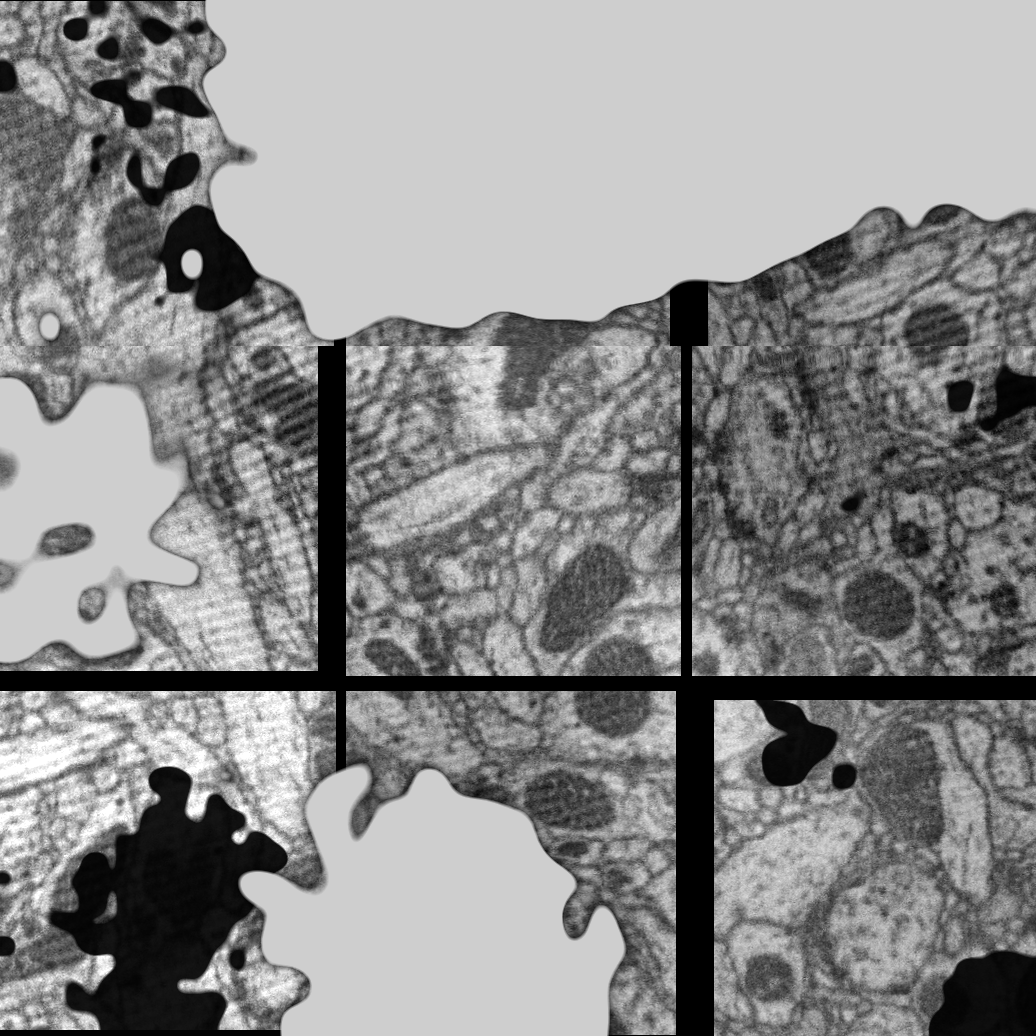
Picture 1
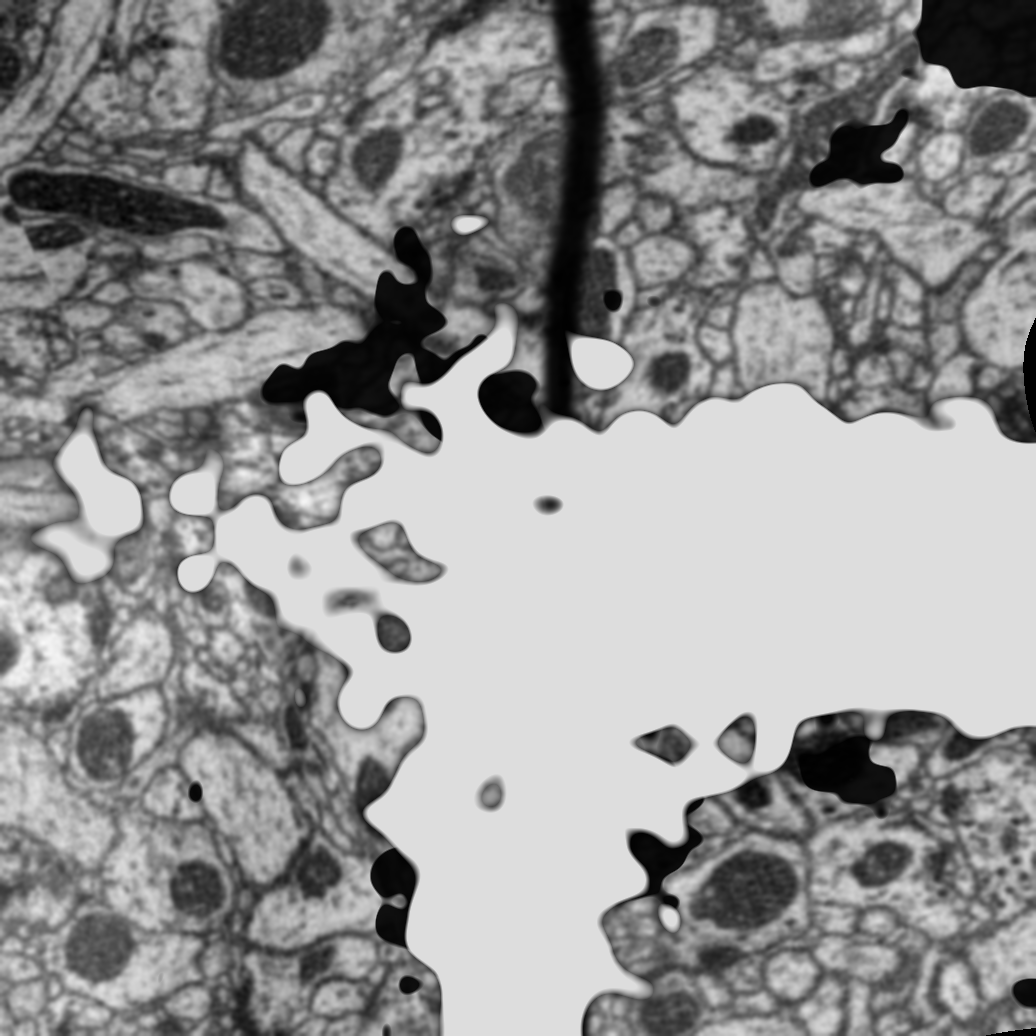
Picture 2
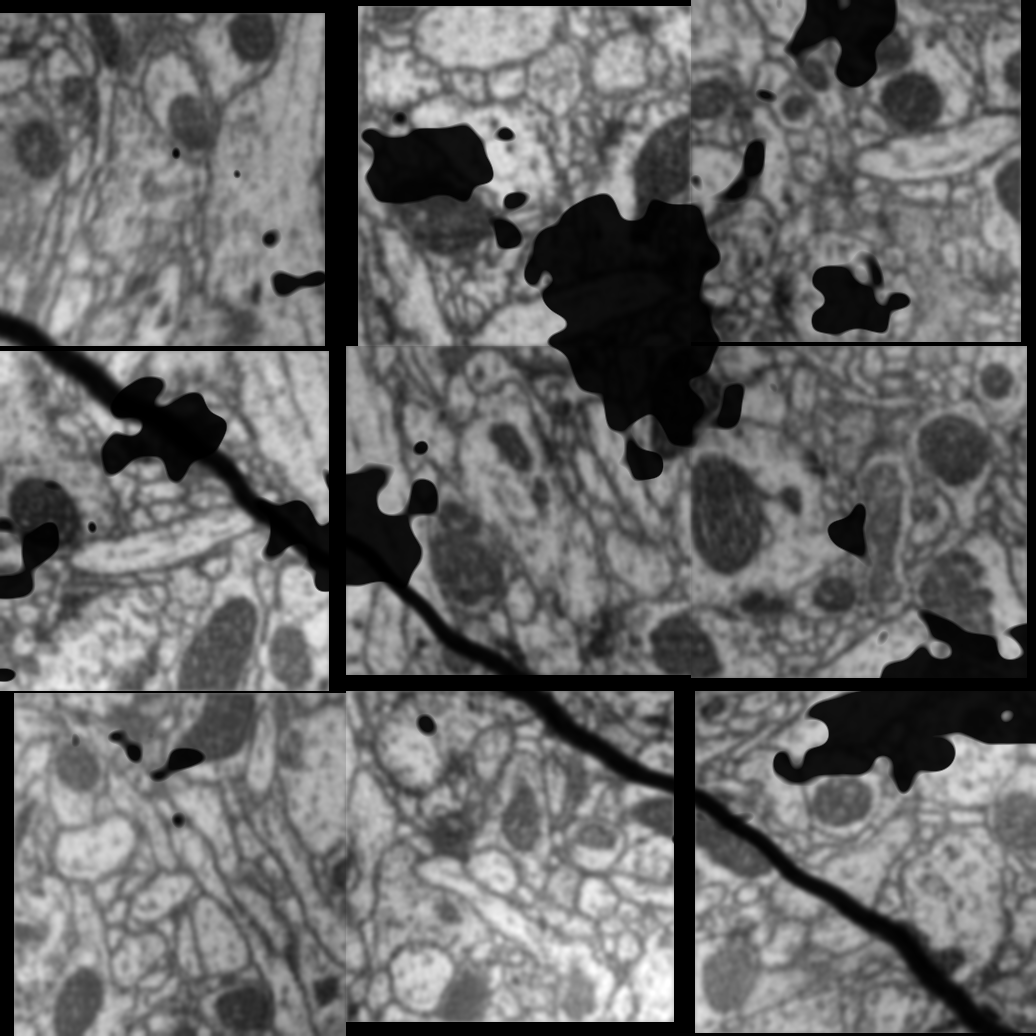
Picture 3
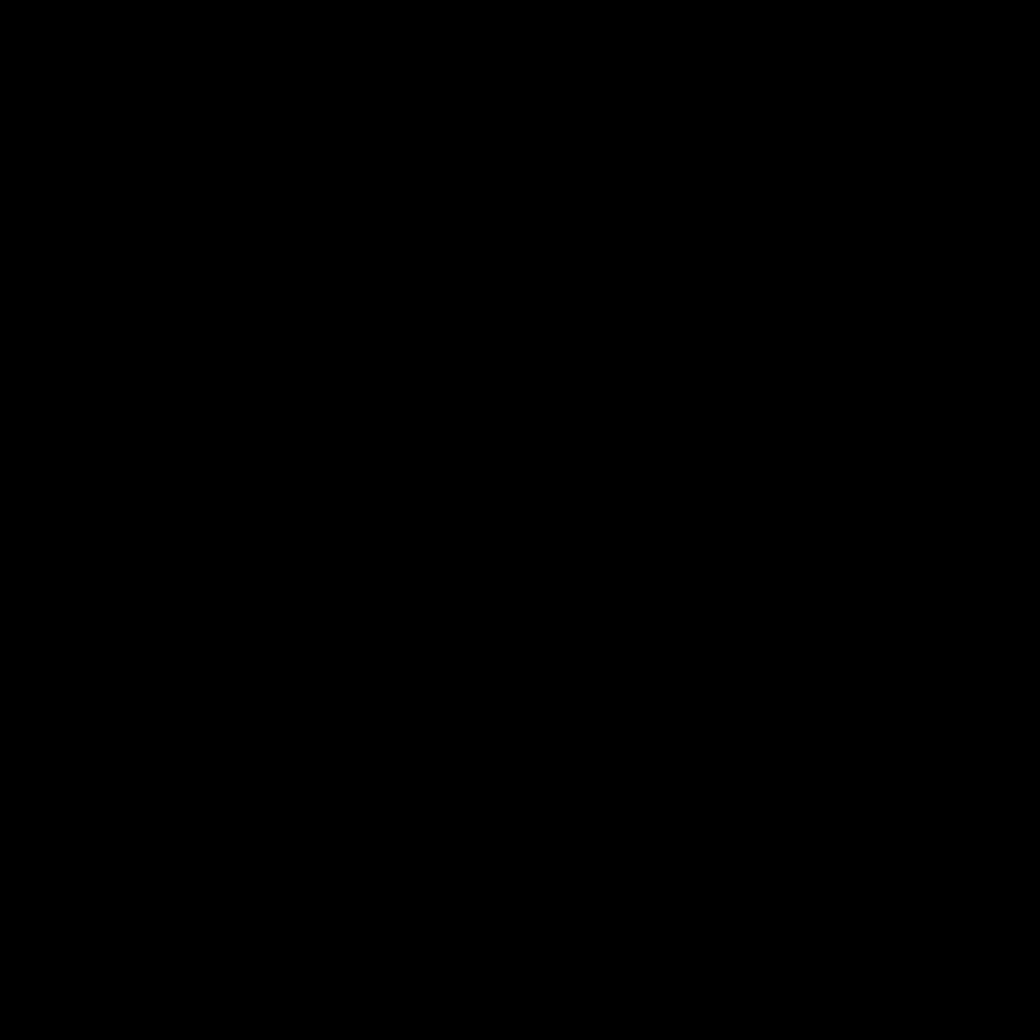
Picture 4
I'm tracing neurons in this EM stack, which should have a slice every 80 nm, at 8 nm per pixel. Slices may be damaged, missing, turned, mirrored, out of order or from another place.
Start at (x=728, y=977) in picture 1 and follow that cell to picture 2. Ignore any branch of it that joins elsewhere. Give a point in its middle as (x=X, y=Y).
(x=144, y=652)

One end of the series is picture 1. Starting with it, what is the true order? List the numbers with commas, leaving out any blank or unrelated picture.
1, 3, 2

